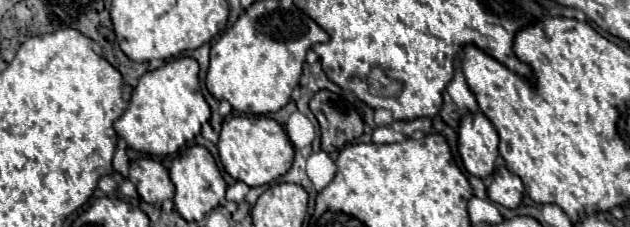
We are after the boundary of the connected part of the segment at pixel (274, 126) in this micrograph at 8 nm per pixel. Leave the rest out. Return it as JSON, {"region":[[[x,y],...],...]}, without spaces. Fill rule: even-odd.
{"region":[[[250,115],[250,117],[230,117],[224,121],[218,141],[220,159],[224,169],[238,181],[250,187],[268,185],[274,179],[286,175],[294,163],[294,145],[290,143],[286,129],[272,117]]]}

